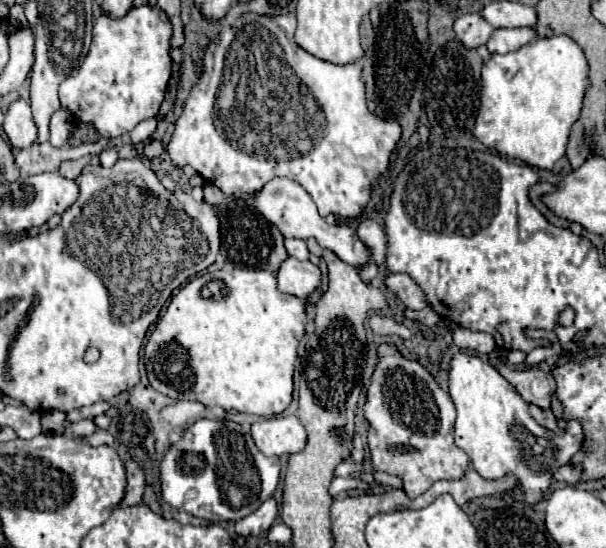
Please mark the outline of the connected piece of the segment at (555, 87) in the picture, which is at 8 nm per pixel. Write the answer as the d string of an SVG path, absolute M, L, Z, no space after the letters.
M559 34L551 38L539 38L537 42L521 46L515 52L493 54L491 60L483 64L481 82L481 104L473 136L503 158L521 160L529 166L551 170L553 164L567 152L567 138L571 136L571 126L579 120L583 98L589 86L587 58L581 46L565 34Z

